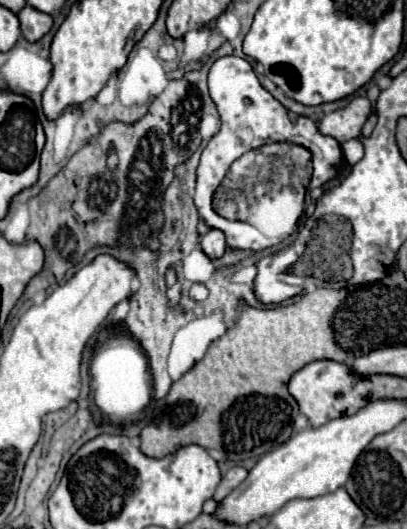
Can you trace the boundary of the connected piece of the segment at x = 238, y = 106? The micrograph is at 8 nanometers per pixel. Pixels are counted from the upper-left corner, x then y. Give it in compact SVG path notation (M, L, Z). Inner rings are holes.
M225 56L219 58L211 70L209 70L209 94L217 106L217 112L221 116L221 128L205 146L201 154L201 162L197 168L197 192L195 192L195 204L199 208L199 216L209 224L211 228L219 228L227 244L231 248L243 248L254 252L261 251L260 240L257 239L260 232L253 226L241 222L227 220L223 216L217 216L217 212L211 206L211 198L217 187L221 184L225 172L245 152L259 148L261 144L271 144L271 142L293 142L309 148L313 152L313 180L309 187L317 188L323 186L325 182L337 178L337 174L343 170L345 158L341 152L341 144L333 140L331 136L325 136L319 132L317 124L305 116L299 116L295 122L287 118L287 110L259 84L251 64L243 58L237 56ZM249 100L249 104L245 102Z

